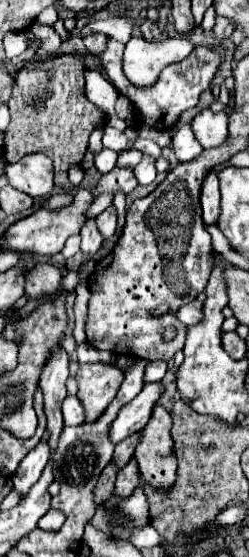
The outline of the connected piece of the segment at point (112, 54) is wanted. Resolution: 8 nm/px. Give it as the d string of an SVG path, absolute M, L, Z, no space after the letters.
M115 39L107 41L107 49L103 53L99 53L99 61L101 61L103 73L117 87L117 91L121 95L125 95L133 103L133 107L135 107L135 121L137 121L135 125L137 127L157 129L157 131L173 129L175 123L179 121L181 113L187 111L187 109L193 109L199 103L201 93L209 89L209 83L211 83L215 71L219 69L223 53L225 53L223 47L195 47L193 53L189 53L189 57L185 57L183 61L167 65L153 85L137 87L137 85L133 85L127 79L127 75L123 71L123 49L125 49L123 43L119 43Z

